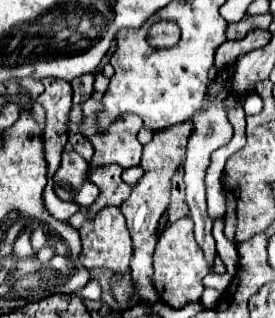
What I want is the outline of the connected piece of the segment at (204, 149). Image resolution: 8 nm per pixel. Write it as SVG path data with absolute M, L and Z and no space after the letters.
M221 90L219 96L201 112L201 116L195 116L193 118L193 136L189 138L189 144L187 144L187 158L185 158L185 184L187 184L187 204L189 204L189 210L191 210L191 218L195 222L195 240L197 244L201 246L211 270L213 270L213 262L217 258L217 252L215 252L215 238L211 234L211 218L207 216L207 210L205 210L205 170L209 166L209 156L213 150L217 150L219 146L223 146L225 142L229 142L229 138L233 136L233 128L227 120L227 114L225 114L225 108L221 106L221 98L225 96L227 92Z

